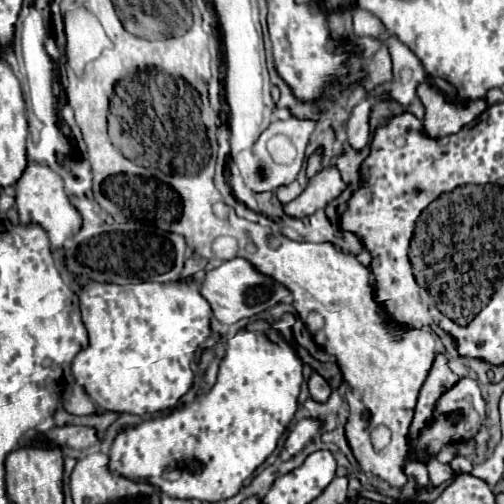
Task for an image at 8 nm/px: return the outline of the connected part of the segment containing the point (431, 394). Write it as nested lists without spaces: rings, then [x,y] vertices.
[[[438,355],[436,361],[434,361],[434,367],[430,369],[428,373],[428,379],[424,381],[422,385],[422,391],[420,391],[420,397],[418,397],[418,405],[416,405],[416,415],[414,415],[414,421],[412,421],[412,427],[410,427],[410,435],[416,437],[418,431],[430,423],[432,419],[432,411],[434,411],[434,403],[438,401],[438,397],[448,389],[452,387],[454,383],[458,381],[458,377],[450,371],[450,367],[446,365],[446,357],[444,355]]]

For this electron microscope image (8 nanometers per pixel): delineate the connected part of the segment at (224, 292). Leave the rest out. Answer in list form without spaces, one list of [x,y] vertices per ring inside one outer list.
[[[244,257],[224,261],[220,267],[208,271],[202,281],[200,293],[210,303],[214,317],[224,325],[232,325],[240,319],[254,317],[290,295],[290,291],[282,283],[274,281],[272,277],[266,277],[264,273],[258,273],[258,269],[254,269],[254,265],[250,265],[250,261],[246,261]]]

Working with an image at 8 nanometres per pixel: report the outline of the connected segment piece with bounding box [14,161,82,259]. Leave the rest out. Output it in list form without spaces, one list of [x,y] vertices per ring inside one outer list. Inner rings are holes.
[[[30,161],[24,175],[20,177],[20,181],[16,183],[14,189],[16,189],[16,207],[20,213],[20,223],[22,225],[32,225],[32,223],[40,225],[48,233],[52,249],[58,253],[60,259],[64,259],[66,249],[64,249],[62,241],[66,241],[66,239],[74,237],[74,233],[78,233],[78,229],[82,227],[82,215],[66,197],[64,183],[62,183],[60,175],[54,173],[50,167]]]

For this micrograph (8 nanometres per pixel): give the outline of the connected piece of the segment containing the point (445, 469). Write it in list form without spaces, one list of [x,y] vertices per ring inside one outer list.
[[[431,458],[428,462],[426,466],[429,473],[429,481],[433,487],[436,488],[441,483],[453,478],[454,472],[449,464],[442,464],[436,458]]]

